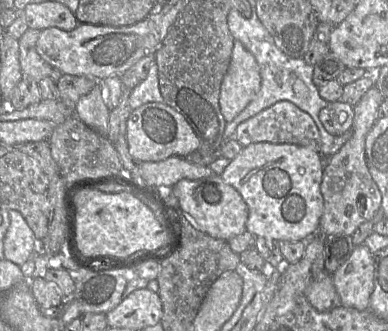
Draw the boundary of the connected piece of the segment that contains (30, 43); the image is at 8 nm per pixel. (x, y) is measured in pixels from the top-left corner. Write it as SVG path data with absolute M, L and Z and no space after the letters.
M28 28L18 40L19 60L23 76L28 76L37 82L45 77L52 76L53 72L53 67L36 50L39 35L39 30Z

